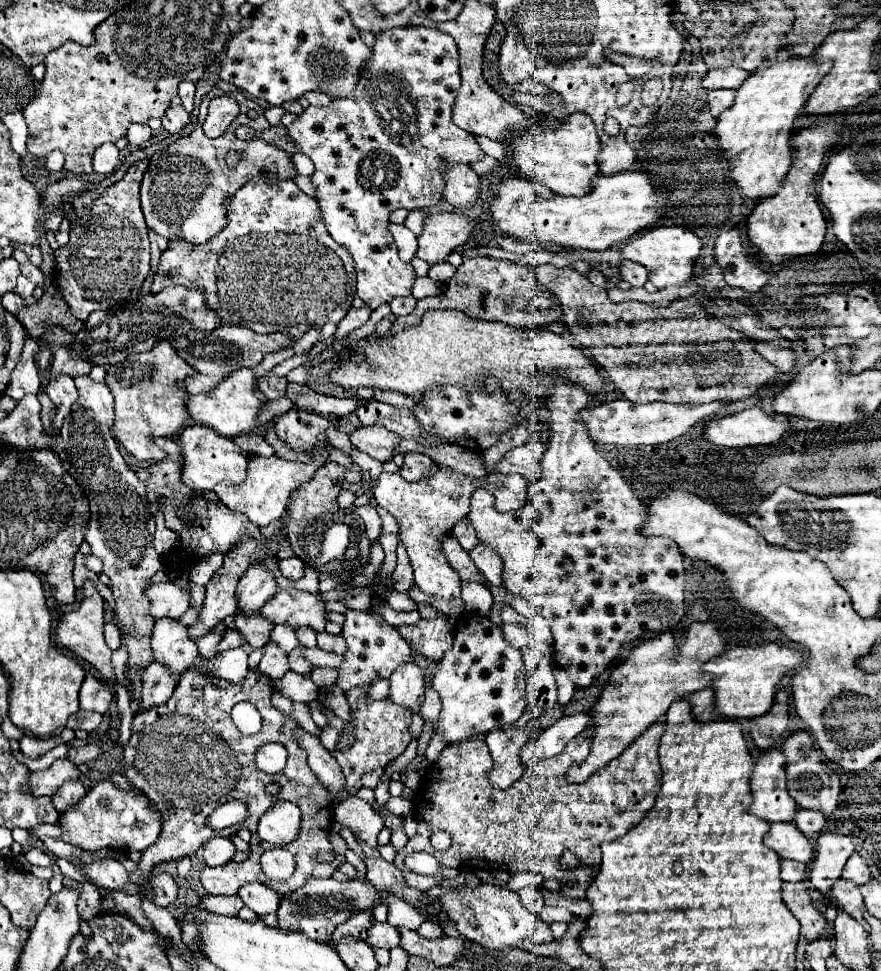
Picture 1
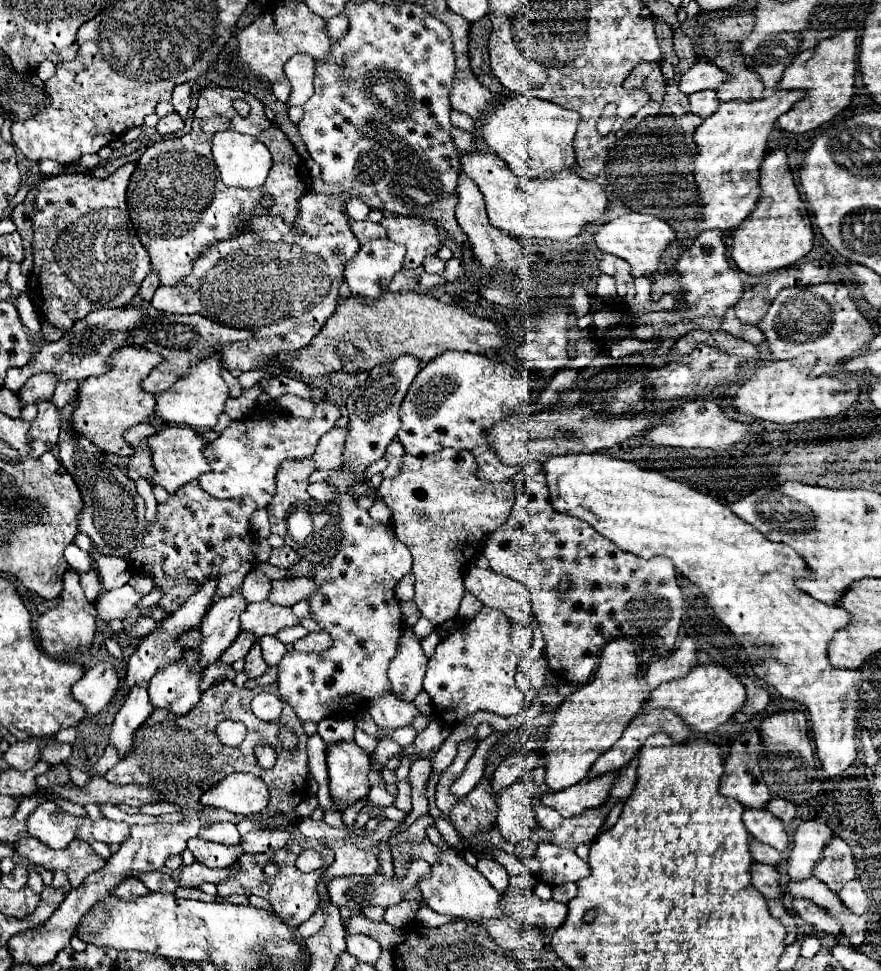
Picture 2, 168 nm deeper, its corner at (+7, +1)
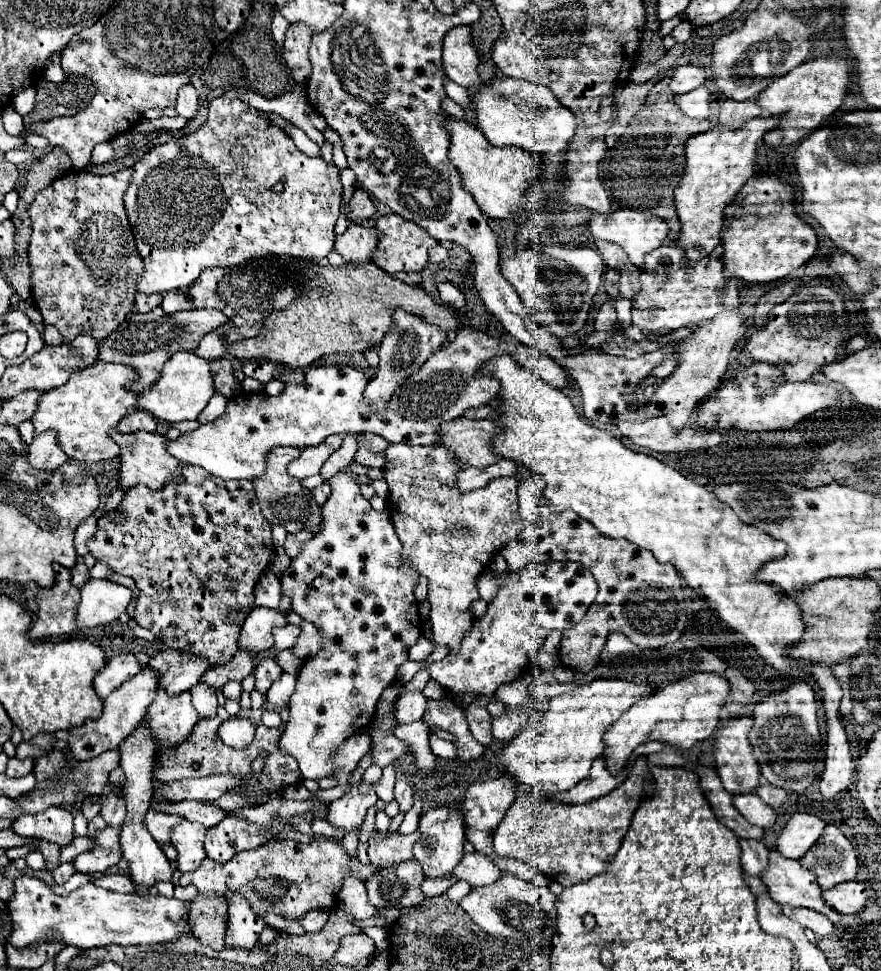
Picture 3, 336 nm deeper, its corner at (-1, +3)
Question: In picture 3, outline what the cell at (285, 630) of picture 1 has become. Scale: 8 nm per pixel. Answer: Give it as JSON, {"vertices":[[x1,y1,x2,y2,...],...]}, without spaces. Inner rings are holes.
{"vertices":[[282,672,282,676,270,686,266,700,270,704,276,704,276,706,288,706,290,694,294,692,294,684,296,684,296,676]]}

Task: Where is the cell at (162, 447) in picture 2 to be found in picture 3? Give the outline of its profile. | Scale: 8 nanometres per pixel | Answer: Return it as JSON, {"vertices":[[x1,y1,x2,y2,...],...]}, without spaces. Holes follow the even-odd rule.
{"vertices":[[112,430,110,436,120,444,122,452,122,466,120,466,120,484,122,488,130,488,136,484,146,484,152,490,162,490,166,484,172,482,174,476,182,472,182,462,178,462,172,454,166,450,166,436,162,434,150,434,150,432,134,432,134,434,120,434,118,430]]}

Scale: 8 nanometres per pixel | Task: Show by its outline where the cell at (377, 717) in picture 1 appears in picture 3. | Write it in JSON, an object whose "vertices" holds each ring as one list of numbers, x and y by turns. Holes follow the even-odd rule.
{"vertices":[[360,780,342,798,328,806,328,822,332,826,342,828,344,834,348,834,350,830,362,824,366,810,374,806,376,800,376,784]]}

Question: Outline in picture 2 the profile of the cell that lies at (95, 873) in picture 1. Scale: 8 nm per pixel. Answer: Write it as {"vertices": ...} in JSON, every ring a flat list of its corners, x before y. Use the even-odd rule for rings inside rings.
{"vertices":[[18,836,12,846,20,856,28,858,38,868,46,868,50,872,62,870,72,888,78,888,88,874,98,872,98,866,106,864,106,860,100,858,84,840,72,840,68,848,52,850,42,846,40,840,34,840,30,836]]}

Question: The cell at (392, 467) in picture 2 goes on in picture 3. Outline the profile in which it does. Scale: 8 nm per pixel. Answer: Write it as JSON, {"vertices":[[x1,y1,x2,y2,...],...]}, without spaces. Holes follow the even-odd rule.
{"vertices":[[358,434,358,452,356,452,356,462,370,466,370,468,382,468,386,466,386,448,390,444,378,436,378,434]]}

